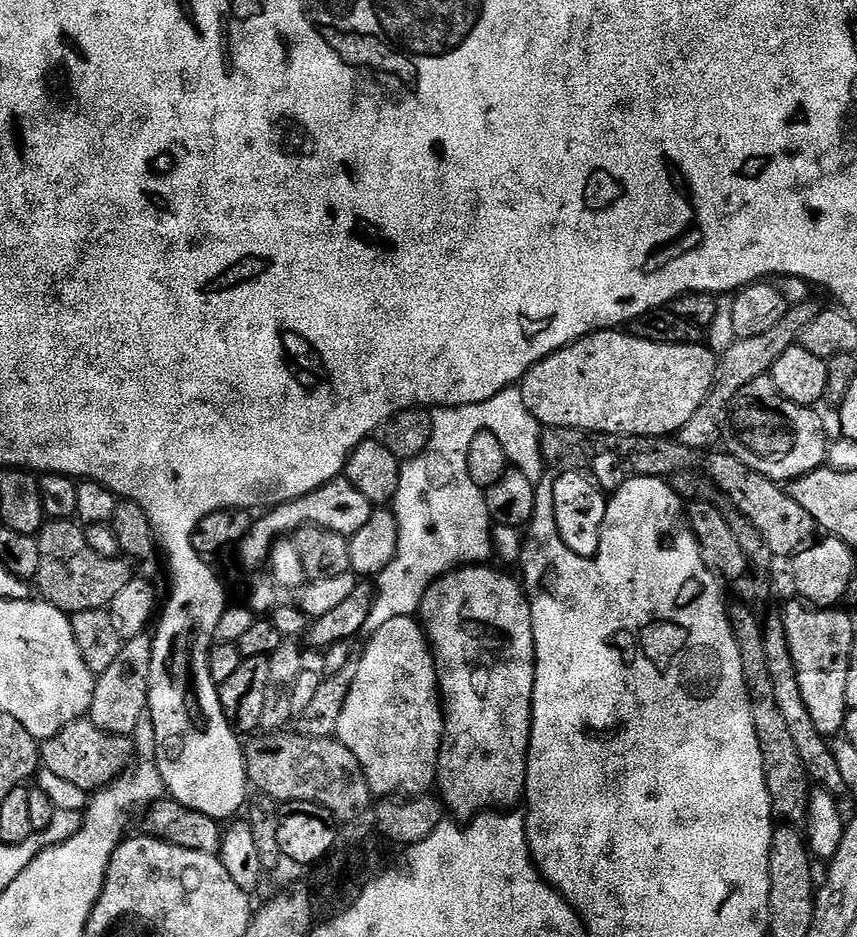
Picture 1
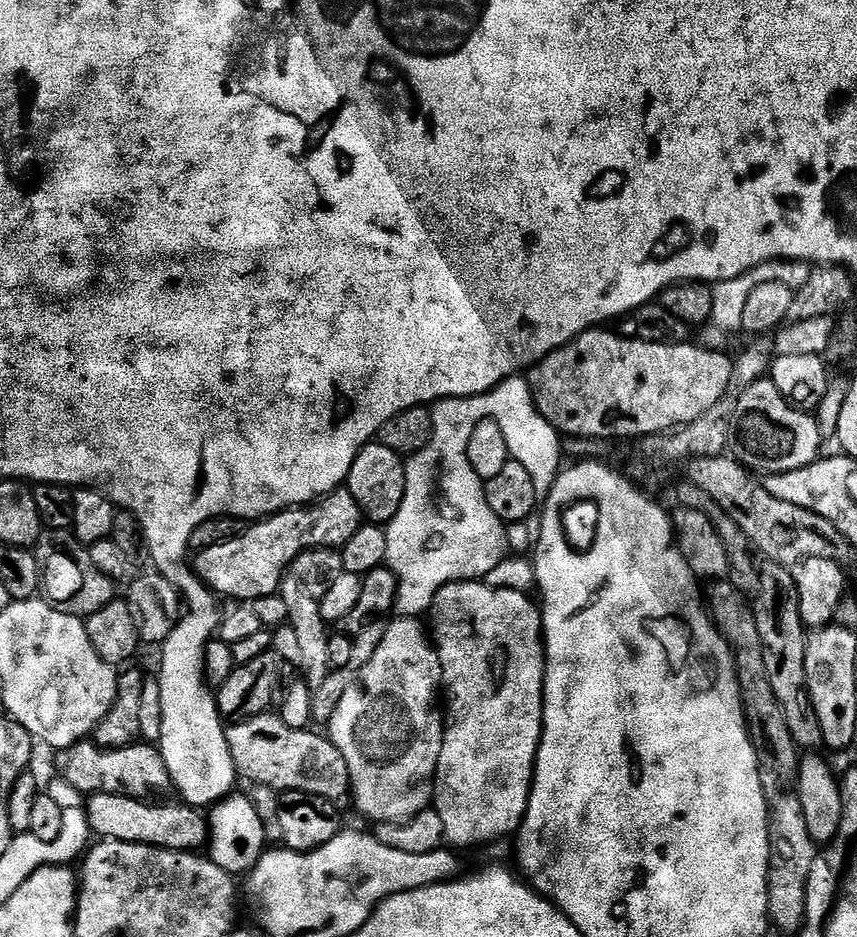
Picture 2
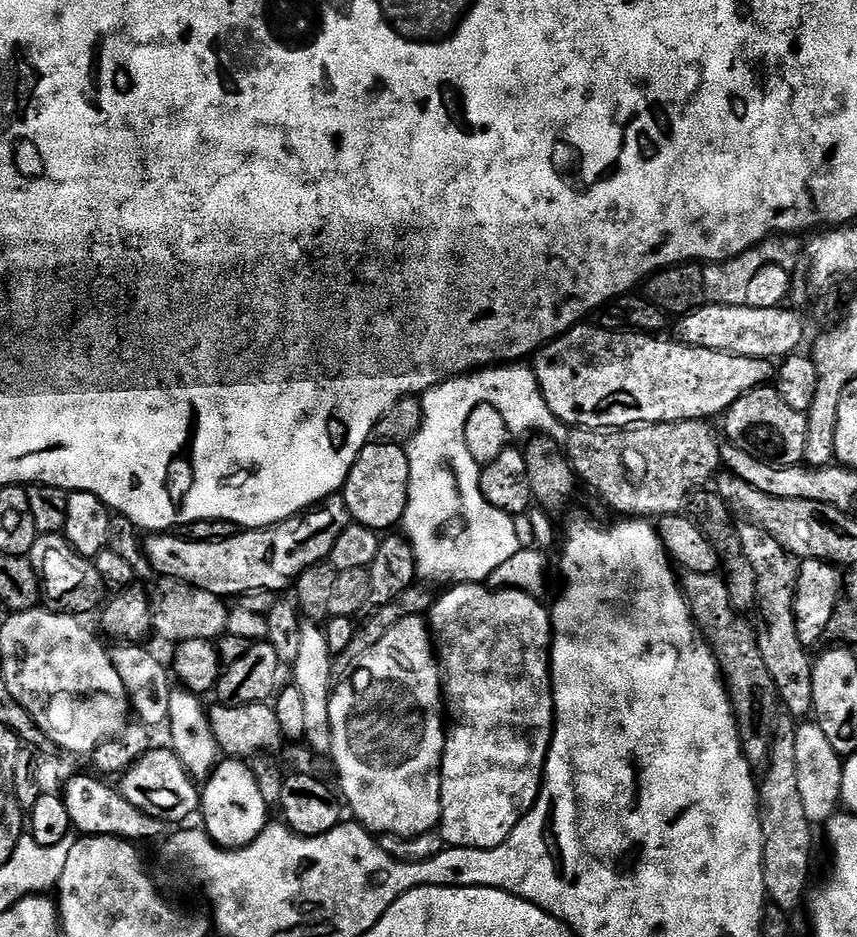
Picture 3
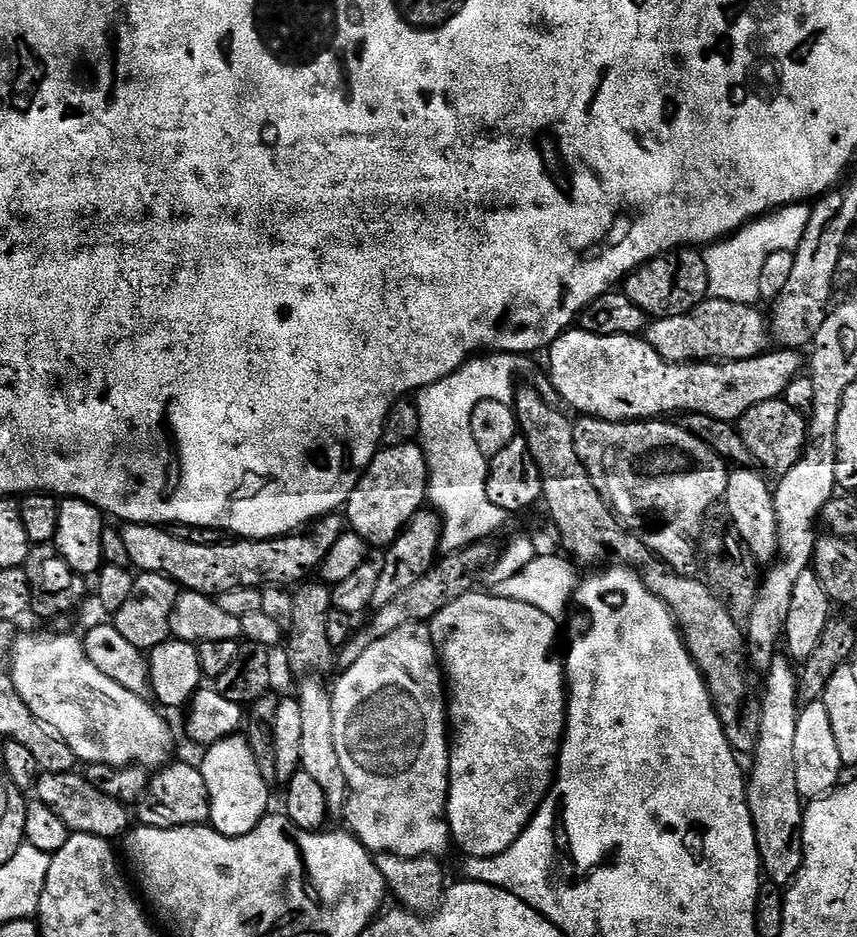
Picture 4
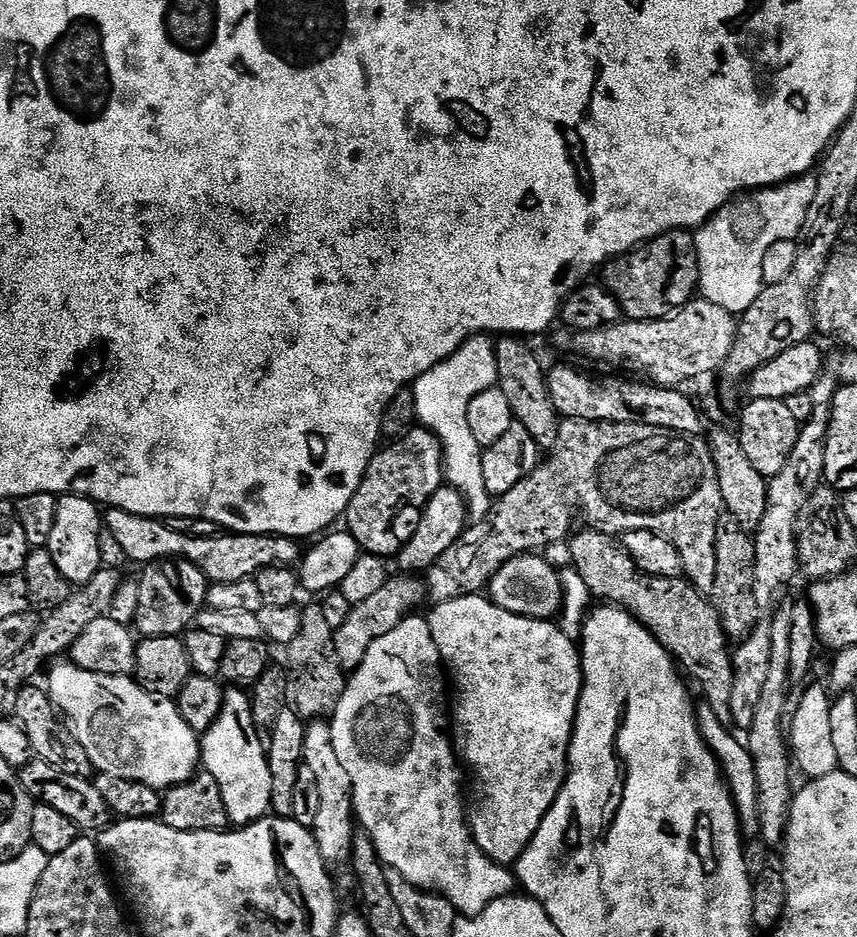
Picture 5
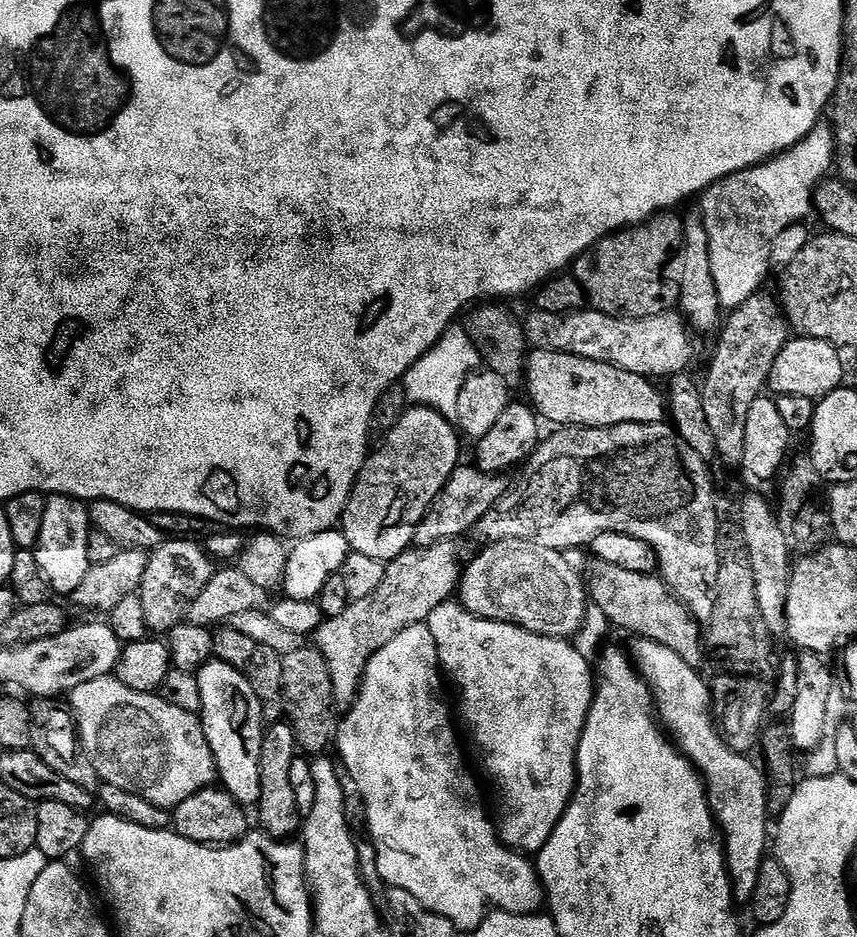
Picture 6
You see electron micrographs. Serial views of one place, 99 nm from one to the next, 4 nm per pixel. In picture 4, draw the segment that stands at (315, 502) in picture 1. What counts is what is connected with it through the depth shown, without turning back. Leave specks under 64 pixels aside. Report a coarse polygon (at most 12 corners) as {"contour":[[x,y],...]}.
{"contour":[[343,515],[271,540],[195,544],[120,528],[131,567],[215,597],[295,585],[346,530]]}

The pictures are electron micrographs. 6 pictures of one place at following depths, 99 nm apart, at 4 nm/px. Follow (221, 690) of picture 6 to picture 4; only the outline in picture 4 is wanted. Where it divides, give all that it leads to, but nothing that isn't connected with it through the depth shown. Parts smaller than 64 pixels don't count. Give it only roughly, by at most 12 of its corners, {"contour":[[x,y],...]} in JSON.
{"contour":[[243,735],[207,745],[211,827],[250,834],[270,781]]}

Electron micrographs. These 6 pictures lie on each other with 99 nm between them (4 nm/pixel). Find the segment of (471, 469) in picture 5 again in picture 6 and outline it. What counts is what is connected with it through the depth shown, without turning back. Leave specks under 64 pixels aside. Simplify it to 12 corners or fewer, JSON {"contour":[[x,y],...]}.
{"contour":[[453,326],[404,375],[409,401],[449,418],[482,361]]}

